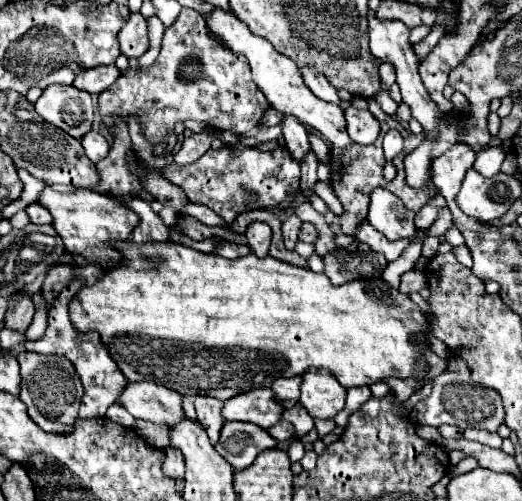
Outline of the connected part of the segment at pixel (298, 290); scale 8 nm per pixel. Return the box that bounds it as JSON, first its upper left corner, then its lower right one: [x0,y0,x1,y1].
[69,240,429,400]

